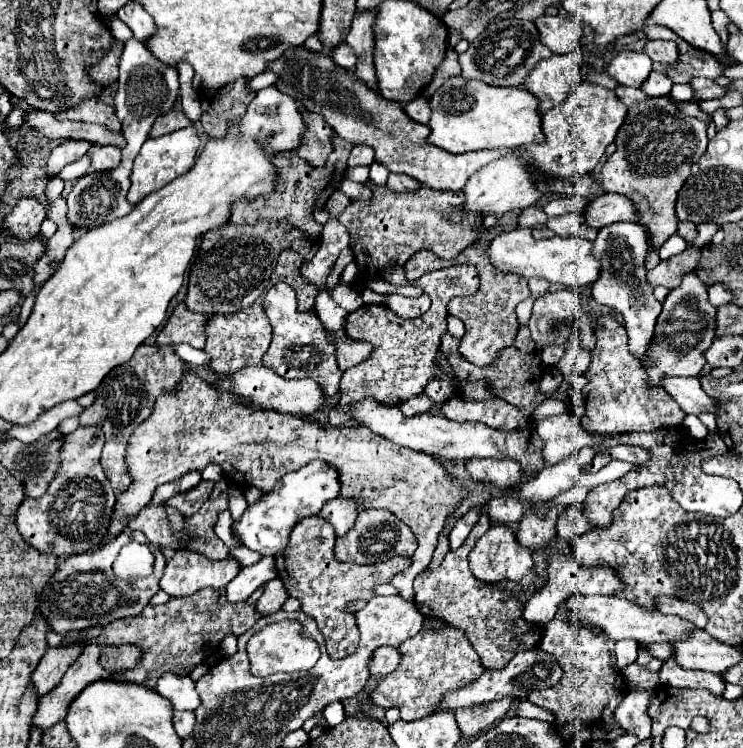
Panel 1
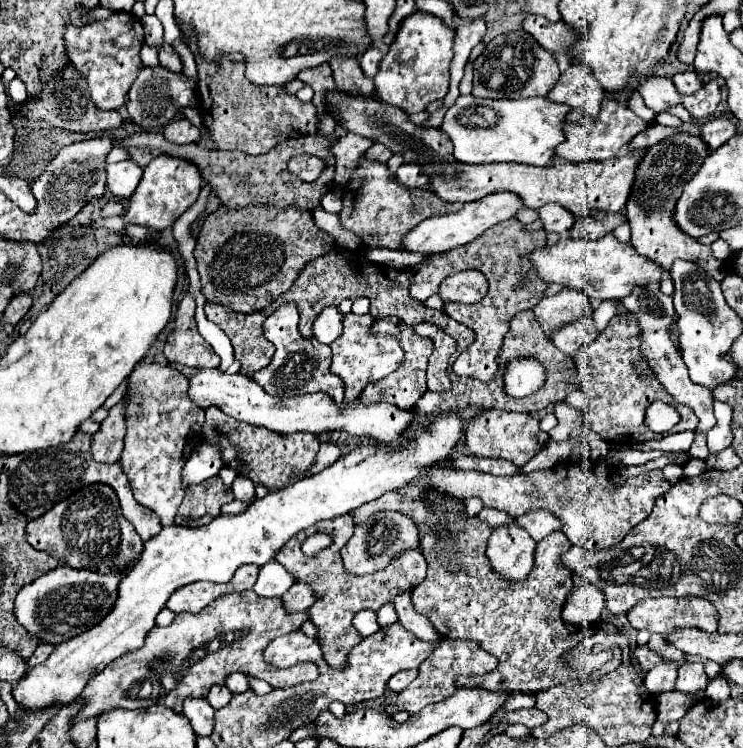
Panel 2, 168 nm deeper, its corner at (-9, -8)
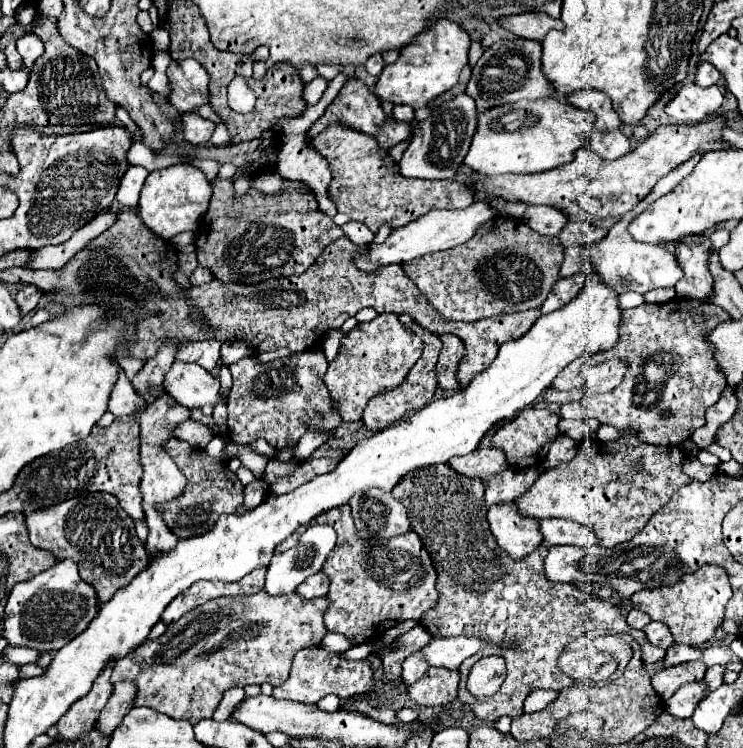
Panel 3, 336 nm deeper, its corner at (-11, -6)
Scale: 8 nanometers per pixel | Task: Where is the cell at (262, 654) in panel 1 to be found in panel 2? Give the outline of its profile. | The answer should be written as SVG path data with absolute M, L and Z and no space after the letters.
M253 591L223 595L211 601L197 615L179 613L169 627L153 627L145 639L143 649L119 657L101 673L91 677L81 695L81 699L87 703L73 719L73 723L115 707L141 709L149 705L165 705L181 713L185 697L207 697L213 685L225 685L227 675L235 671L259 677L273 688L286 688L313 681L317 679L319 671L311 663L277 668L263 659L265 645L269 645L273 637L297 631L307 619L307 611L289 613L283 609L281 599L263 599Z

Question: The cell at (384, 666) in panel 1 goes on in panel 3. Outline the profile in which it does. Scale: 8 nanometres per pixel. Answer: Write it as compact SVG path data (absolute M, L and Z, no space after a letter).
M413 653L403 661L403 673L401 673L401 683L403 685L413 685L417 679L421 679L427 673L427 663L421 655Z

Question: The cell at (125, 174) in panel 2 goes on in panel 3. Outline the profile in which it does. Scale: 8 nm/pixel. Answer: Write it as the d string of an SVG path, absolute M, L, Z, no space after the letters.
M131 165L121 183L119 183L119 191L117 191L117 201L125 207L135 207L137 205L137 199L139 199L139 191L145 183L145 177L149 175L147 169L143 167L137 167L137 165Z

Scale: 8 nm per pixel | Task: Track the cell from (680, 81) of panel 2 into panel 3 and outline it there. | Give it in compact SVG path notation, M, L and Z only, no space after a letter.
M701 63L699 69L697 69L697 75L695 75L695 85L699 85L699 87L711 87L719 79L721 79L721 75L719 75L719 71L715 67L711 67L709 63Z

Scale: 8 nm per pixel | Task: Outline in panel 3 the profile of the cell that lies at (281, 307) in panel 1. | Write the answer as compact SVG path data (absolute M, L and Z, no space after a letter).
M307 349L289 357L279 357L269 363L257 363L245 357L229 365L233 375L229 409L229 435L235 443L247 445L263 437L271 447L295 447L307 431L333 431L341 423L331 395L323 383L327 359L323 351Z

